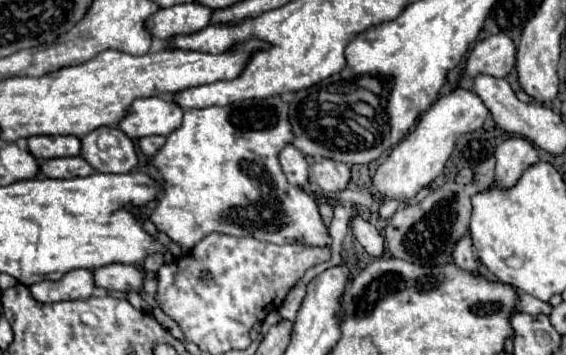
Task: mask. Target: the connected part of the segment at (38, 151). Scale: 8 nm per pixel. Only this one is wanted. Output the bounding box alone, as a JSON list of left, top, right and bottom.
[28,135,80,159]

